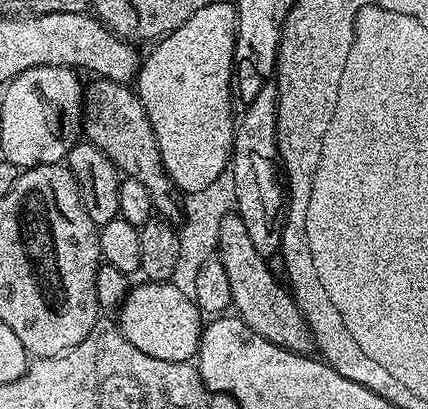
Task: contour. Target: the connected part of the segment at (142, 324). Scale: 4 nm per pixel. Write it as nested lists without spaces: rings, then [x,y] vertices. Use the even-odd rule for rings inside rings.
[[[143,280],[140,283],[140,286],[132,285],[128,289],[127,298],[117,311],[119,331],[133,348],[141,348],[145,356],[170,362],[191,362],[199,353],[205,325],[204,315],[196,306],[194,297],[174,281]]]

